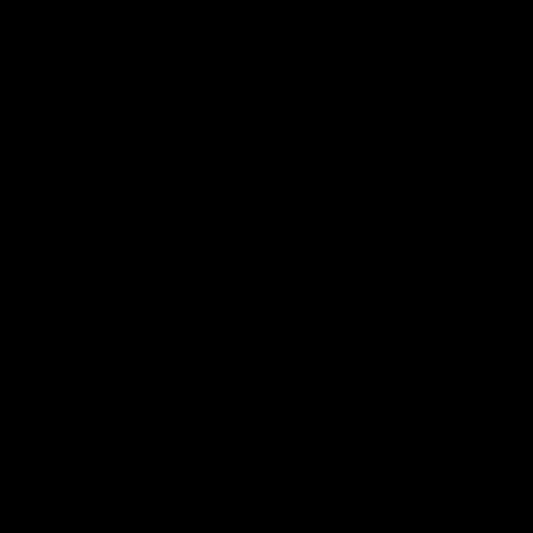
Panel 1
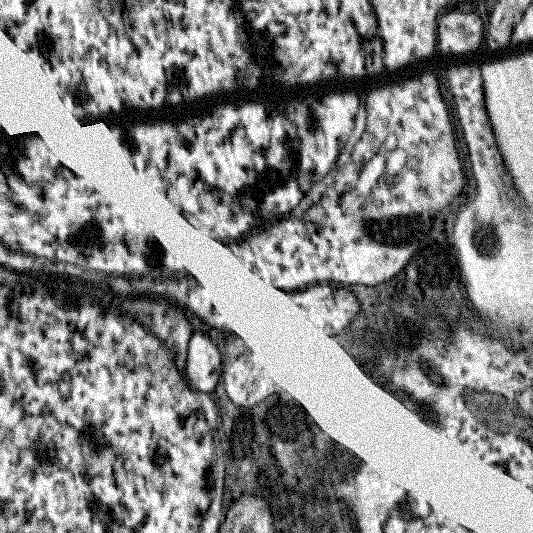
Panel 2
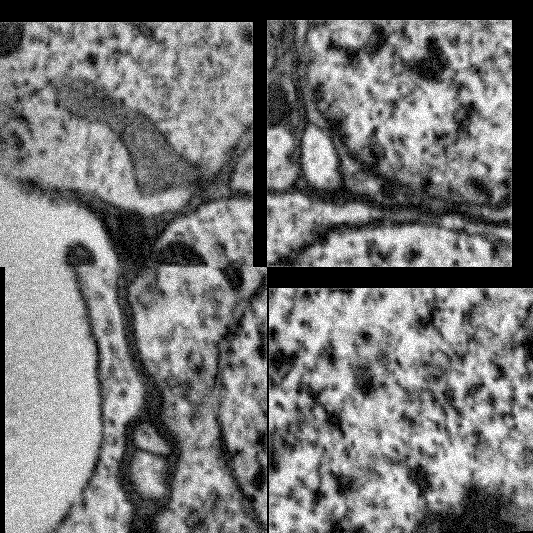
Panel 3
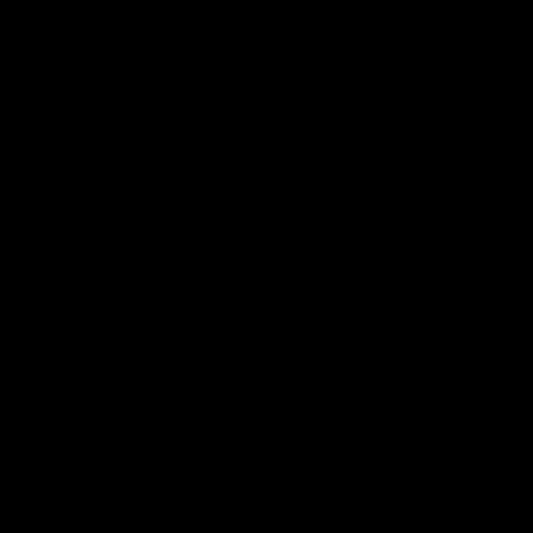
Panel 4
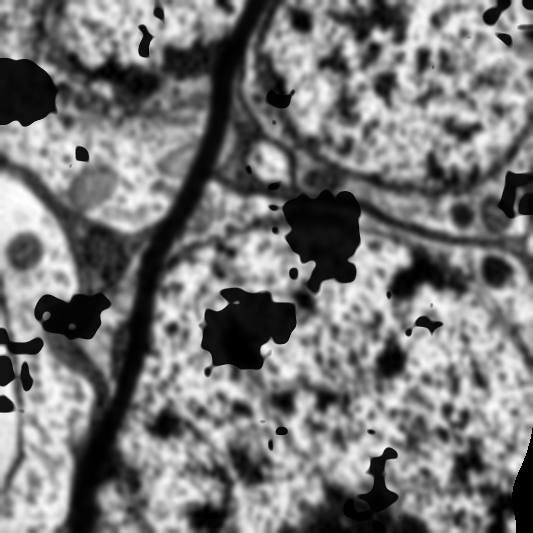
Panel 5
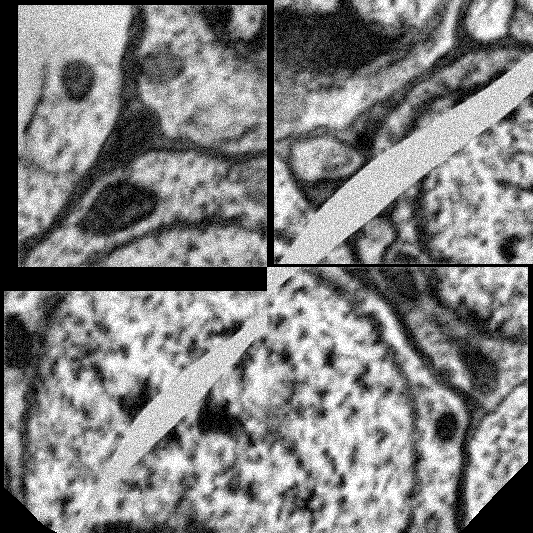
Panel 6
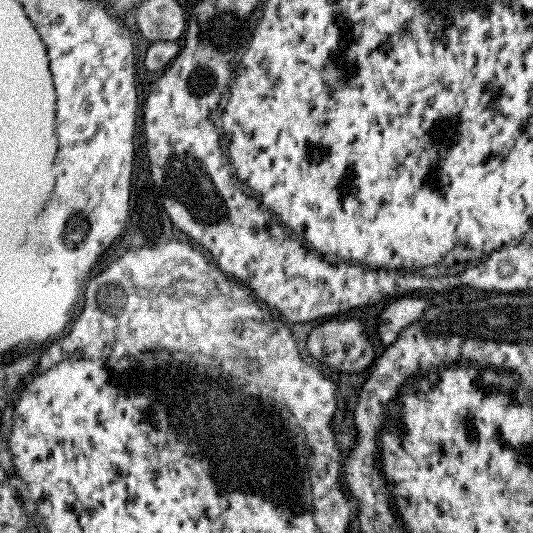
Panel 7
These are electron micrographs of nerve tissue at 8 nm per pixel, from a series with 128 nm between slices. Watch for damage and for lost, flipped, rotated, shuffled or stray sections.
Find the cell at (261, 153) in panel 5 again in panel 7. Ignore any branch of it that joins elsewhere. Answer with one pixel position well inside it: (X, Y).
(404, 312)

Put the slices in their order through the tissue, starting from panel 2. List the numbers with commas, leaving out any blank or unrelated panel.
2, 3, 5, 6, 7

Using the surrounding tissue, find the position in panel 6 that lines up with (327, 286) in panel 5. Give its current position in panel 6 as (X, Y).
(303, 335)

